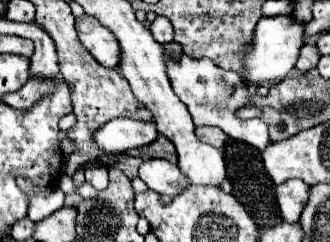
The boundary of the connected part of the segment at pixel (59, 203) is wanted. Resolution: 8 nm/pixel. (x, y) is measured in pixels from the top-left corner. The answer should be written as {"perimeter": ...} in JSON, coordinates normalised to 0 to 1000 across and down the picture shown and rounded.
{"perimeter":[[[58,736],[52,760],[88,802],[88,901],[100,917],[118,917],[124,901],[155,893],[167,868],[191,860],[191,818],[197,802],[179,777],[136,777],[136,785],[106,785],[94,777],[94,752],[76,736]]]}

